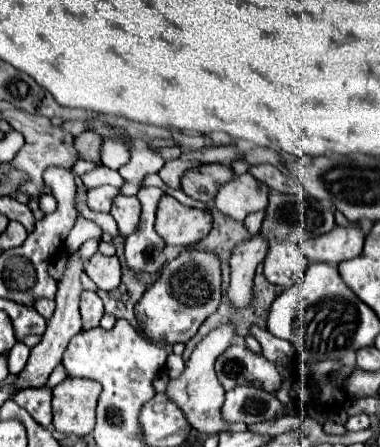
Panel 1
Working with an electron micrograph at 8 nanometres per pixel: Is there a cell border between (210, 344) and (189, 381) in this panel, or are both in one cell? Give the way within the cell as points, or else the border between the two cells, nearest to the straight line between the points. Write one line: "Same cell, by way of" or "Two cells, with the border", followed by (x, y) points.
Same cell, by way of (202, 363)

